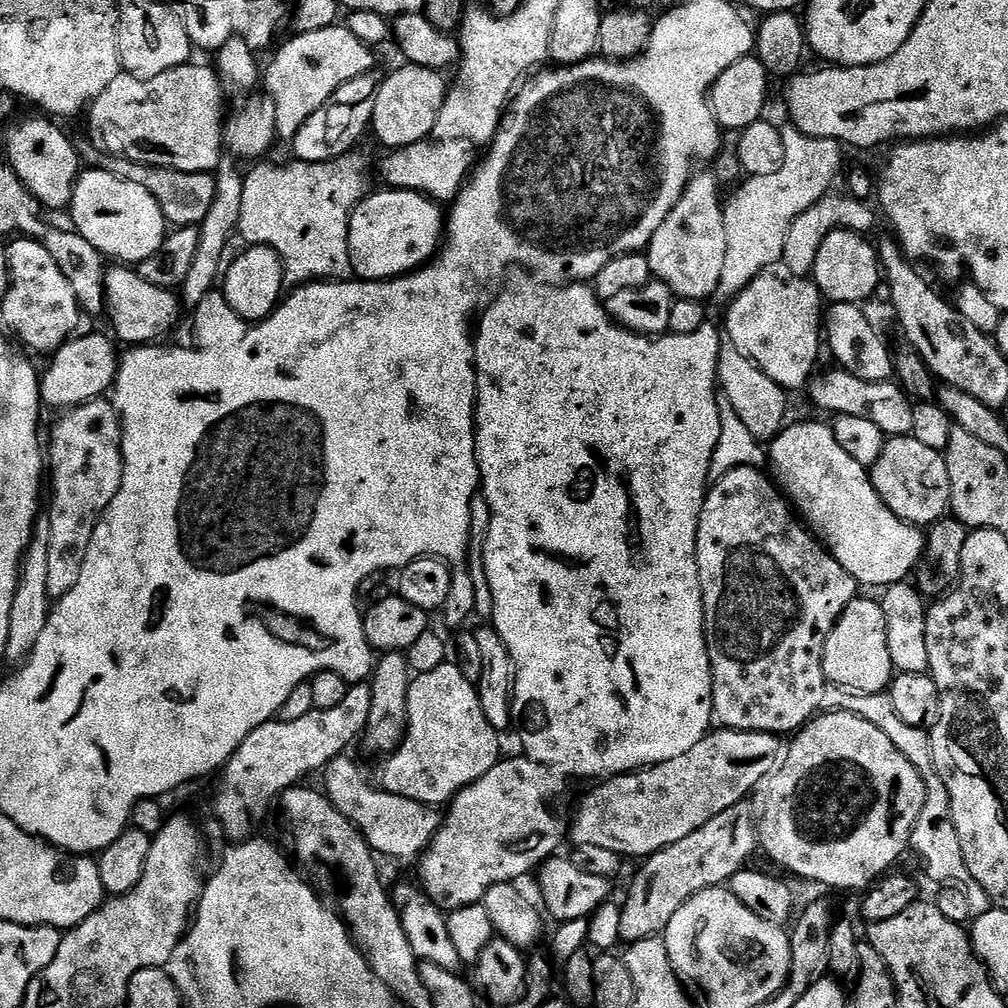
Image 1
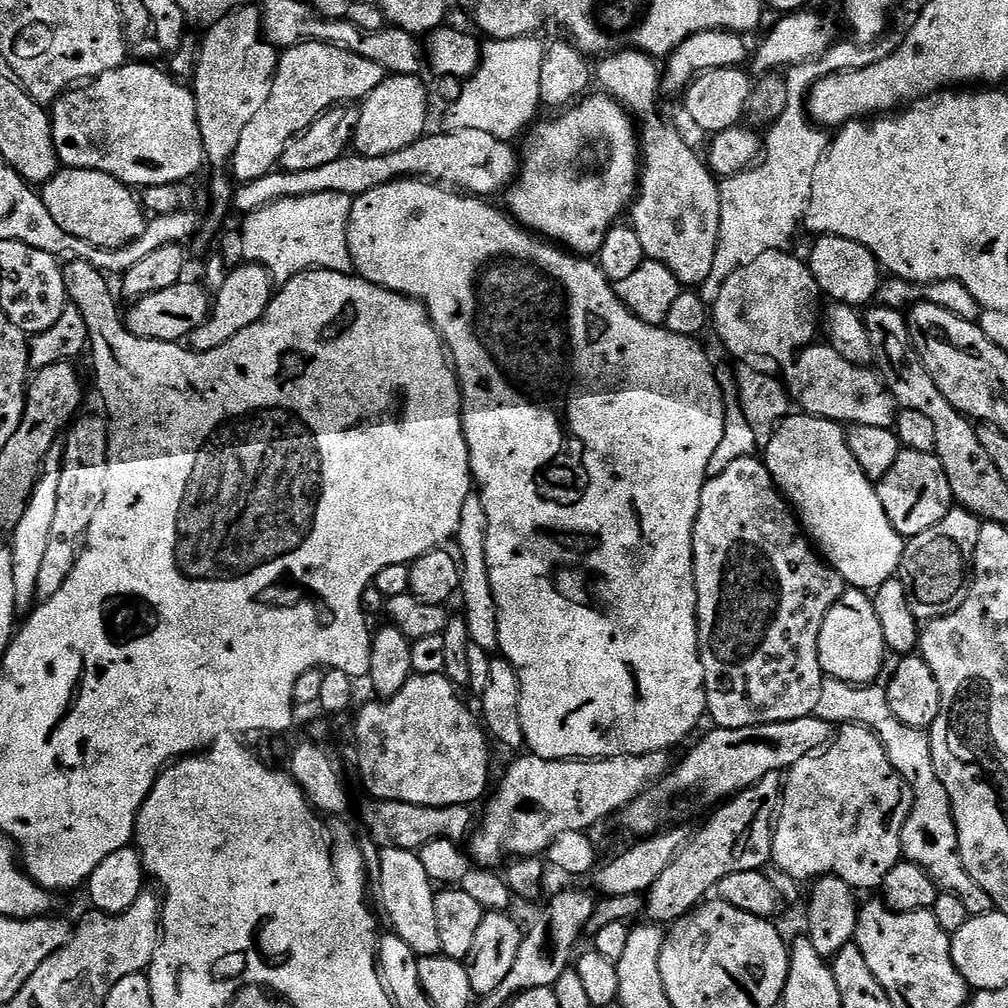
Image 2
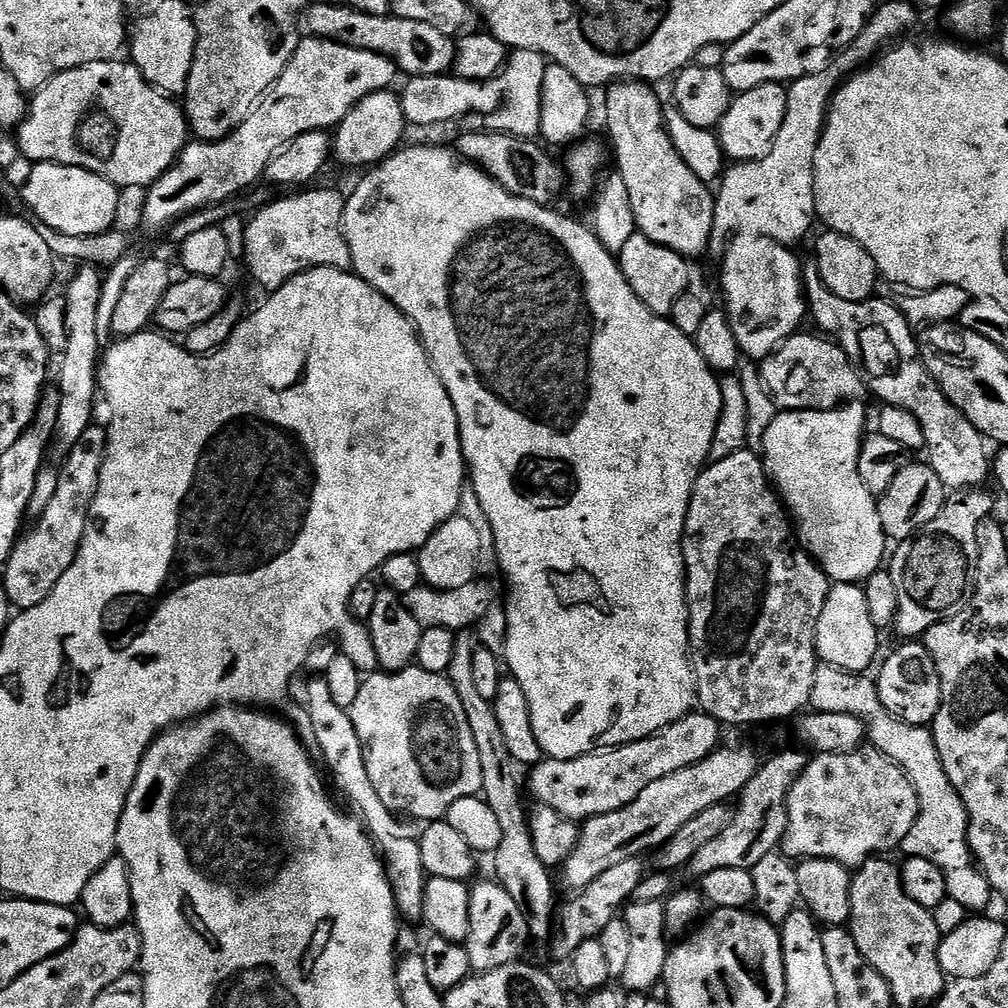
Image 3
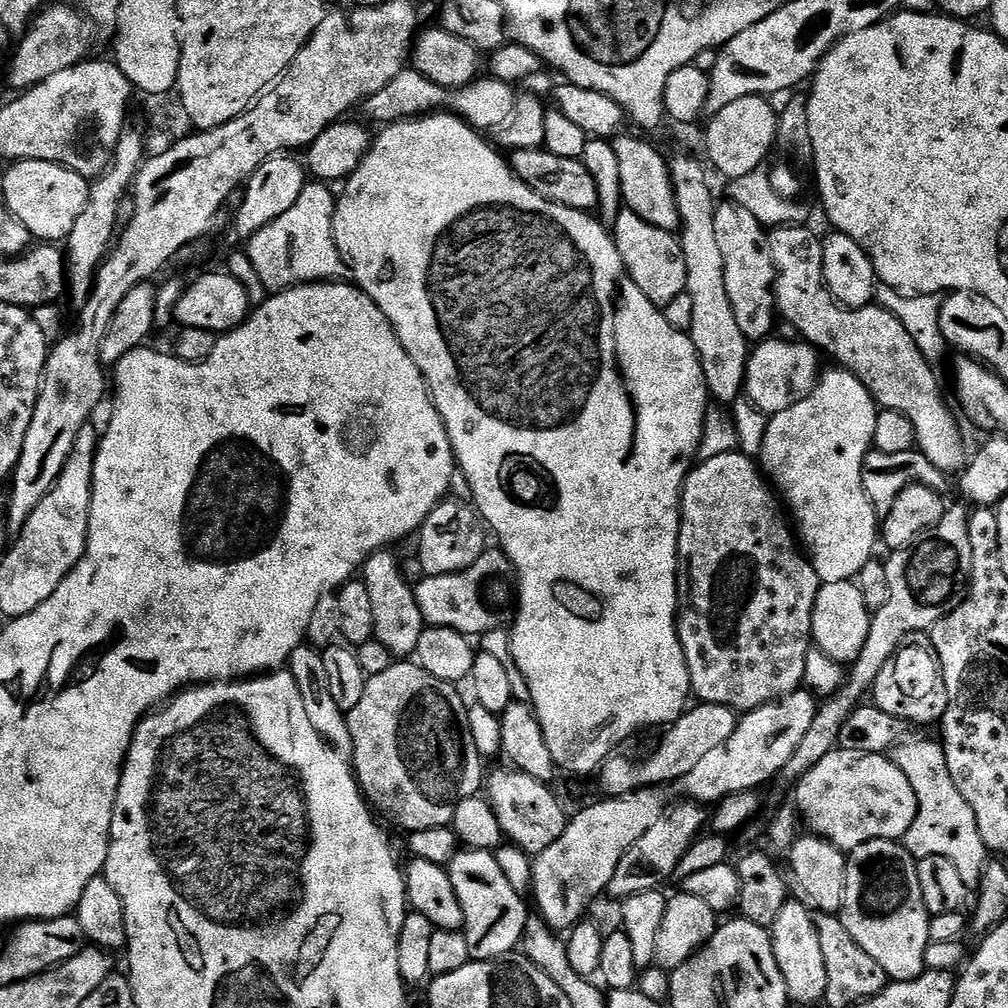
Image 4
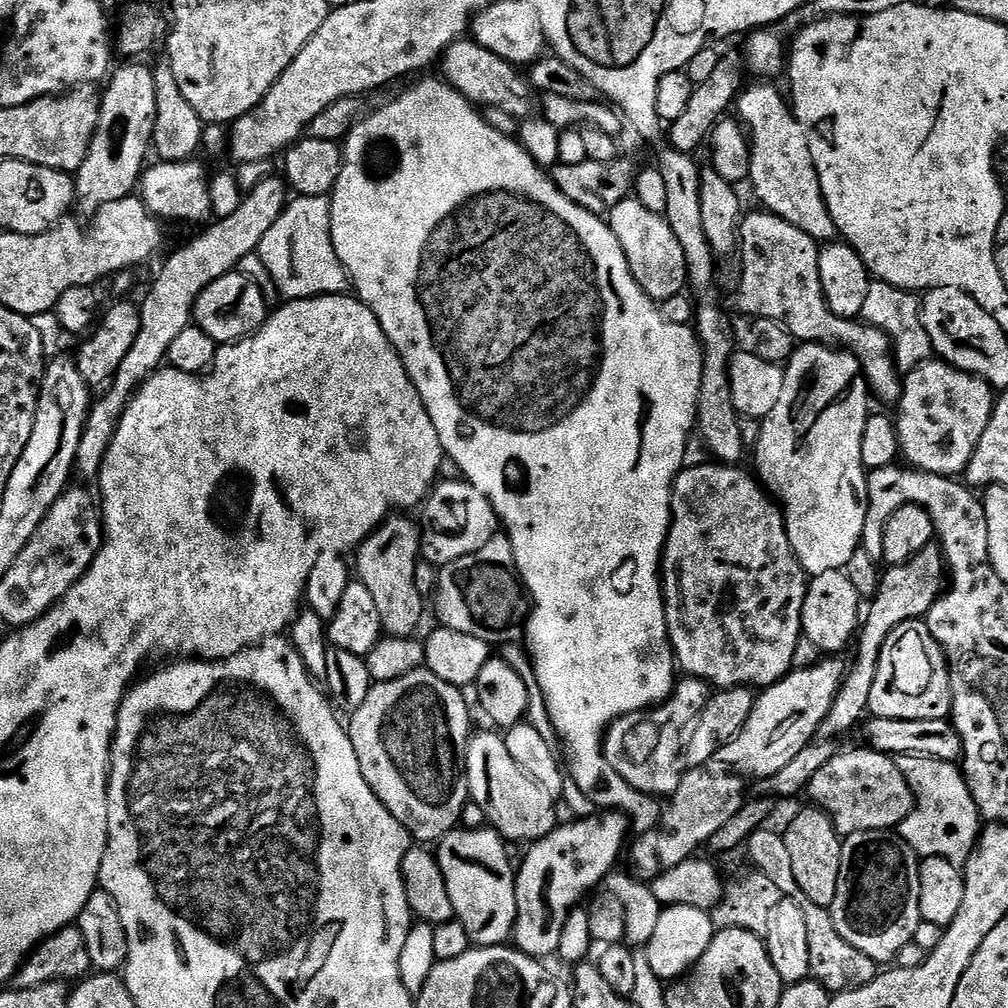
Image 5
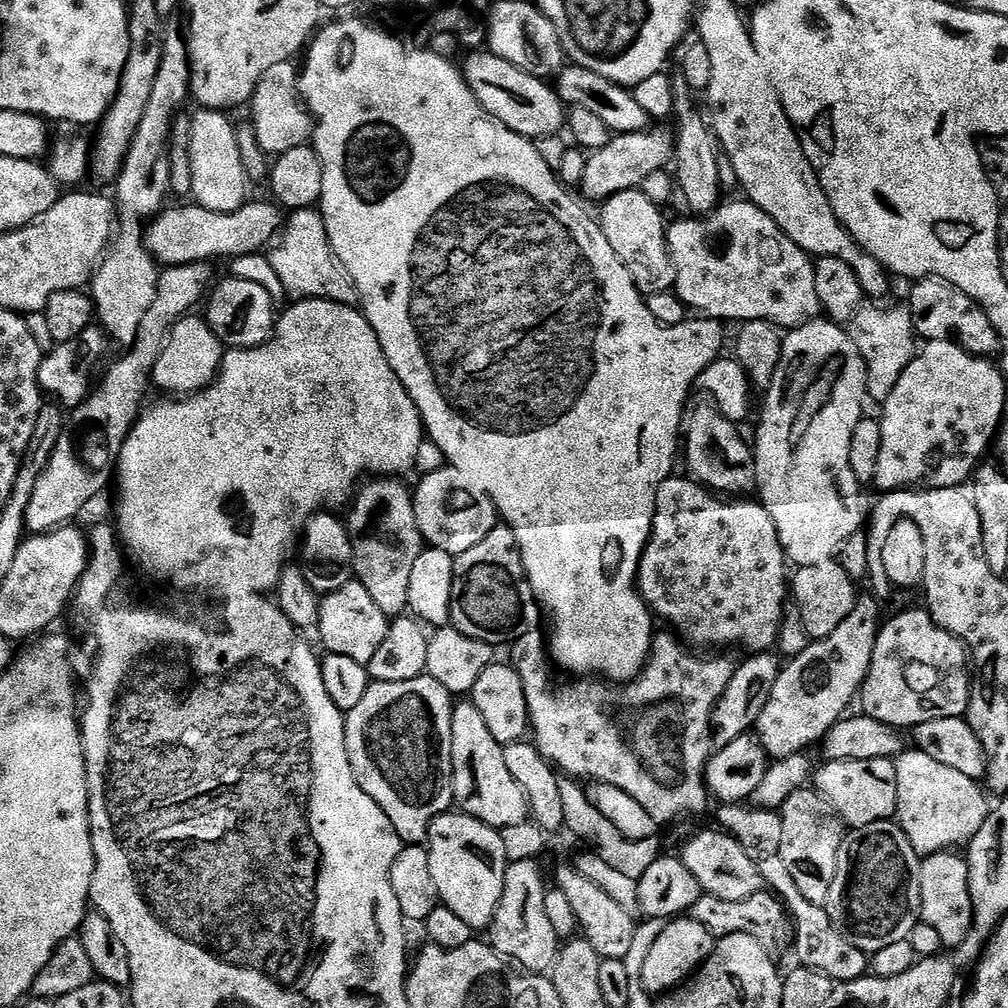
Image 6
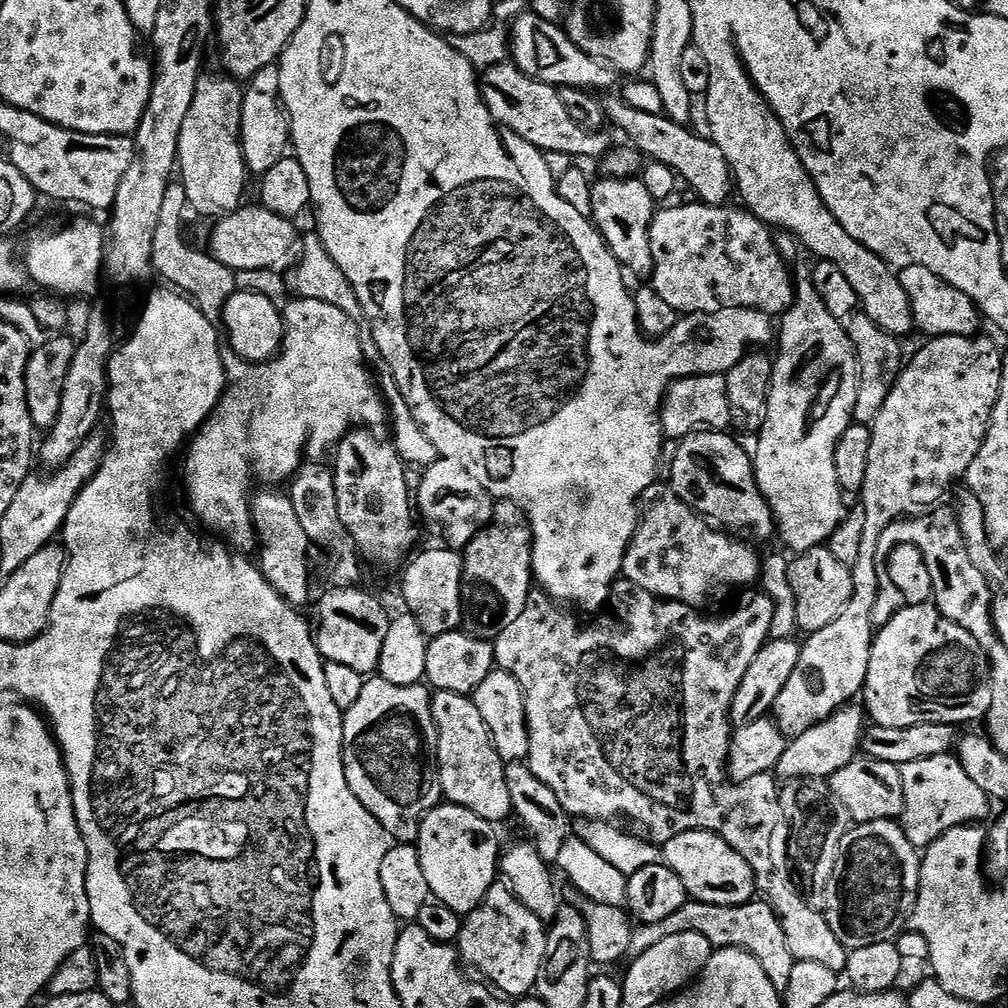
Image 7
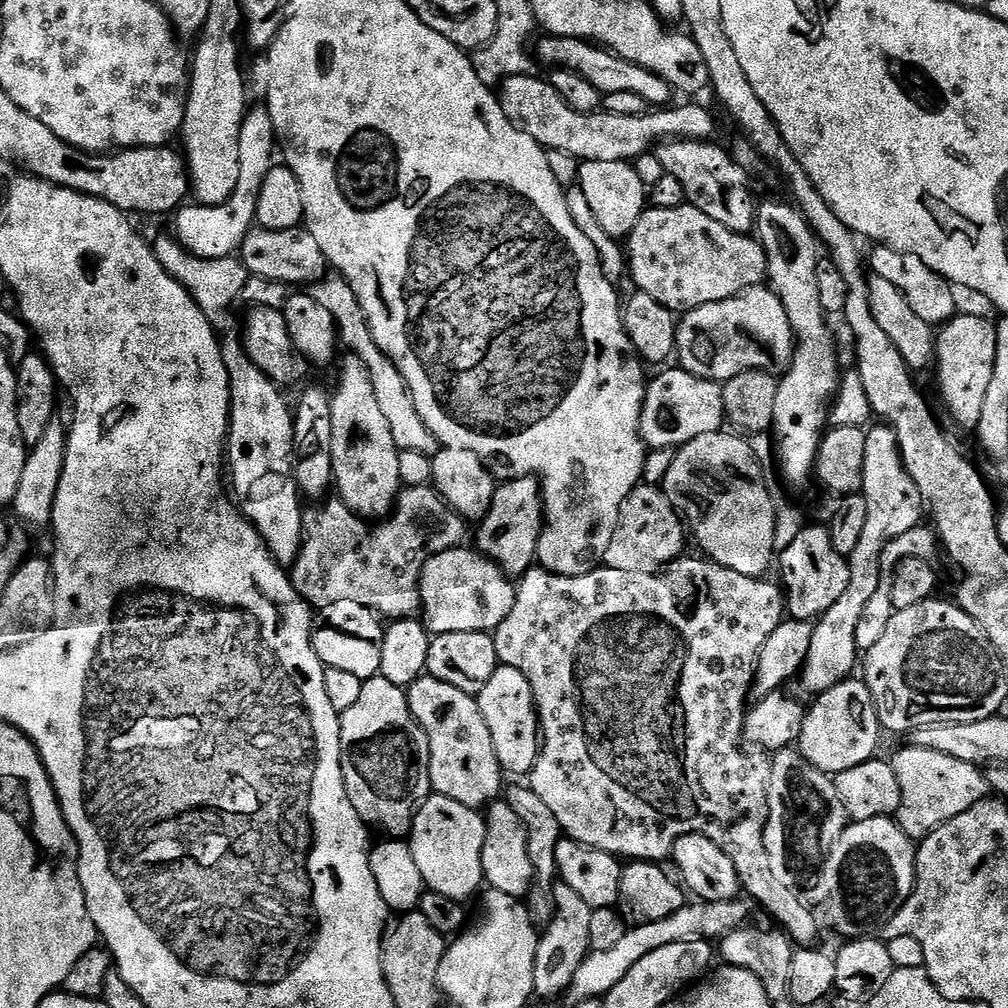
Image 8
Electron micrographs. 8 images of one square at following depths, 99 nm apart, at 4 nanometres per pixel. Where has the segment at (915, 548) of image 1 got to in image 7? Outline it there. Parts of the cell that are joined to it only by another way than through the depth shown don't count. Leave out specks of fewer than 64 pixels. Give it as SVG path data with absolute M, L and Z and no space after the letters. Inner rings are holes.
M797 279L795 281L796 293L792 299L792 304L788 307L787 312L783 313L782 321L784 325L778 328L778 344L780 340L780 349L774 352L773 378L772 385L769 388L768 409L766 410L766 422L758 433L756 452L754 448L754 467L756 470L756 481L760 487L760 492L766 498L766 502L772 511L772 519L775 527L778 529L778 536L781 536L790 547L793 553L808 552L811 548L818 548L827 545L831 540L836 527L843 522L846 515L844 508L844 499L846 493L838 482L838 469L834 466L834 450L838 446L838 438L846 434L846 430L853 424L856 415L856 403L858 402L858 390L860 389L860 357L856 355L856 348L852 345L852 339L848 336L847 327L830 310L826 310L826 302L814 290L811 279Z

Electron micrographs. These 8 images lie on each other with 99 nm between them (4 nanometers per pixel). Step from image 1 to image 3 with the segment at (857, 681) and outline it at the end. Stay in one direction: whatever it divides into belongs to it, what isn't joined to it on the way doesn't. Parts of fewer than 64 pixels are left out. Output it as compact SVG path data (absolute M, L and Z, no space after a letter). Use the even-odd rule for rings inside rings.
M833 583L828 589L826 606L822 606L822 618L818 618L816 627L817 657L823 663L838 666L847 672L867 673L868 667L877 663L880 636L874 622L870 622L870 610L866 610L863 587L860 584Z

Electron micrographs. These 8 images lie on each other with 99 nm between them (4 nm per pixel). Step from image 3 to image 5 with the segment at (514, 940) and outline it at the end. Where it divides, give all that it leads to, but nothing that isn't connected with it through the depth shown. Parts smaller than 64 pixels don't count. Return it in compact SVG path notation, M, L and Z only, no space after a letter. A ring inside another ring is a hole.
M491 826L470 829L457 827L439 841L438 859L446 878L446 890L450 890L450 902L456 911L455 919L466 926L470 942L477 948L499 948L513 939L516 930L516 872L514 860L508 857L509 845L503 836Z

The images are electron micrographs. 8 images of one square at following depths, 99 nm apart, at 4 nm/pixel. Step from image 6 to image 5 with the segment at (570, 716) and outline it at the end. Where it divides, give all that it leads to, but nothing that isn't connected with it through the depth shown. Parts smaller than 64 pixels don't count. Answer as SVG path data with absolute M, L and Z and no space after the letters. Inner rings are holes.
M684 678L663 704L657 704L651 710L620 716L604 734L604 756L609 769L613 773L616 771L636 791L633 793L648 798L670 798L678 790L682 775L682 741L703 716L709 699L709 685L702 680Z

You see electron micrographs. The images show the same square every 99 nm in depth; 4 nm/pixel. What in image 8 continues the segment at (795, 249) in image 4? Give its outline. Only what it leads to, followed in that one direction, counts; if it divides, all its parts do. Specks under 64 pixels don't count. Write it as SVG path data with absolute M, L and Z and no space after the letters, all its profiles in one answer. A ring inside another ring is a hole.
M679 203L673 208L645 207L638 226L626 237L626 268L639 291L683 314L710 302L729 300L767 281L768 255L759 239L726 230L694 205Z

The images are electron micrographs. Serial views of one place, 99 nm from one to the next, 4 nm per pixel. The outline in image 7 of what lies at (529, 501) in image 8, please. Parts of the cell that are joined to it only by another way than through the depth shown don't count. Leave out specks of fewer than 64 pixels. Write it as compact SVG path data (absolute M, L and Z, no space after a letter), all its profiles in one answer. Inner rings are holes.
M496 500L492 506L492 520L468 543L462 555L463 627L480 640L495 641L496 636L526 610L528 596L534 591L532 528L524 509L513 500Z

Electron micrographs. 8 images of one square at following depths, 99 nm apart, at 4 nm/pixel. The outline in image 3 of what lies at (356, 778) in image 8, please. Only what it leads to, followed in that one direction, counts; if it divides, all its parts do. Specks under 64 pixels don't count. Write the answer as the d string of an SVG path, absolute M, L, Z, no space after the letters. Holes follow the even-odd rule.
M419 666L404 668L401 672L377 670L364 676L358 699L350 711L354 730L358 730L358 742L362 742L362 758L366 758L371 785L383 806L397 817L443 821L454 802L483 793L478 746L470 731L470 722L466 722L466 710L462 710L462 702L447 675L422 670Z

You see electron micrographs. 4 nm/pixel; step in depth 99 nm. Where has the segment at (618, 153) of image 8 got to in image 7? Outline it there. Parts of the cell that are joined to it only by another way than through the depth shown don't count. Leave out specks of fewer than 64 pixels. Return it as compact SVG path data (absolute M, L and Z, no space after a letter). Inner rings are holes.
M505 62L485 69L482 72L482 91L484 104L496 123L518 134L518 138L530 142L543 153L557 152L573 158L602 158L613 147L614 141L607 136L607 131L591 132L574 122L574 118L570 118L566 111L566 106L562 106L559 91L551 84L543 84L530 78L515 63Z

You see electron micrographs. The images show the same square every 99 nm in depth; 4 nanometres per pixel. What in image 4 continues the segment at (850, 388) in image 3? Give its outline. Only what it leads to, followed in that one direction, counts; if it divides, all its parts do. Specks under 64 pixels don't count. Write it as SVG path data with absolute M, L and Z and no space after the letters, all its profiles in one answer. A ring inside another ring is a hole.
M765 338L749 351L743 395L763 412L775 414L786 410L794 401L801 400L815 390L816 382L822 375L820 360L821 353L807 342Z

